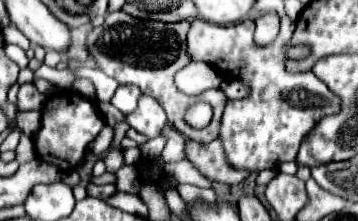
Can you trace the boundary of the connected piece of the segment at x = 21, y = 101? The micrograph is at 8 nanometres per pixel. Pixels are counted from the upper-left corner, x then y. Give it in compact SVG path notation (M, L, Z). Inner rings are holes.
M29 81L29 83L23 83L19 85L19 95L17 95L17 107L21 111L27 111L27 109L41 109L45 105L45 95L41 95L35 87L35 81Z

